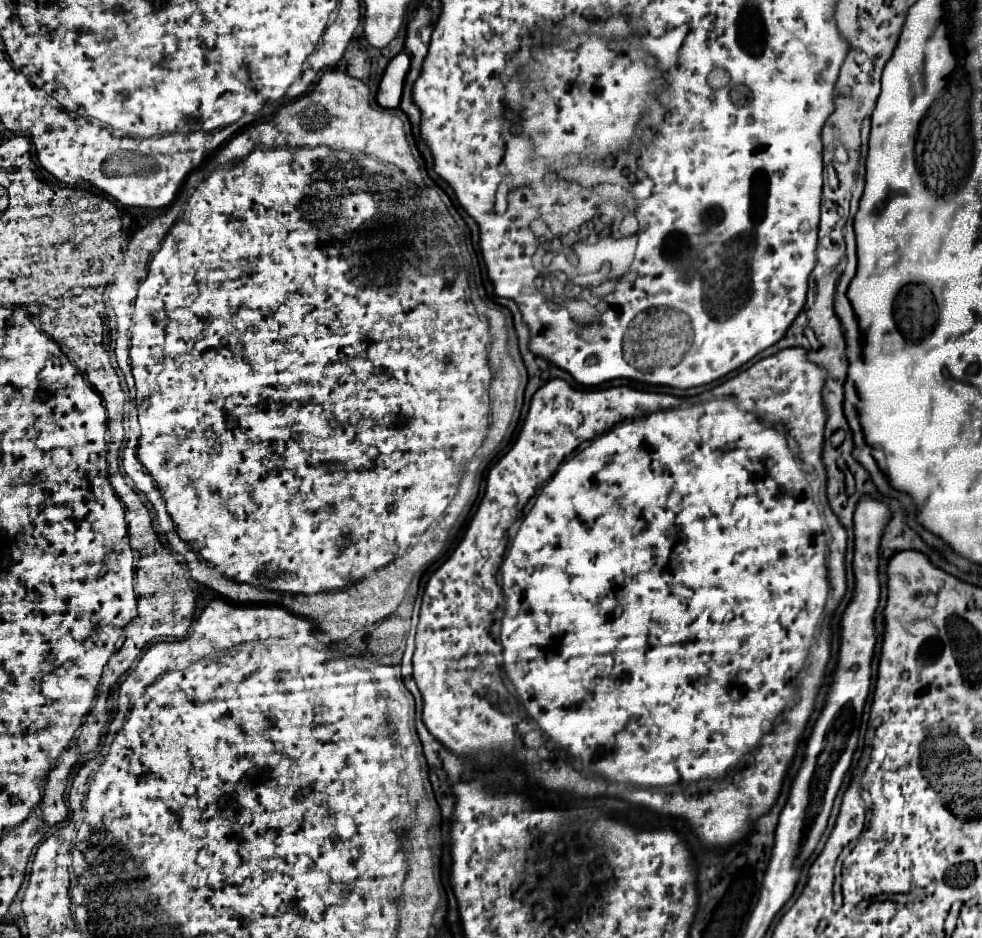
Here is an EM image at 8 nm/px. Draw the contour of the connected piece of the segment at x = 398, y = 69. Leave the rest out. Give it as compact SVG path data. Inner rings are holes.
M404 52L394 56L390 60L390 64L386 66L382 80L380 80L378 94L376 94L376 102L382 108L398 108L400 96L402 96L402 86L404 86L404 76L406 76L408 68L410 68L410 58Z

